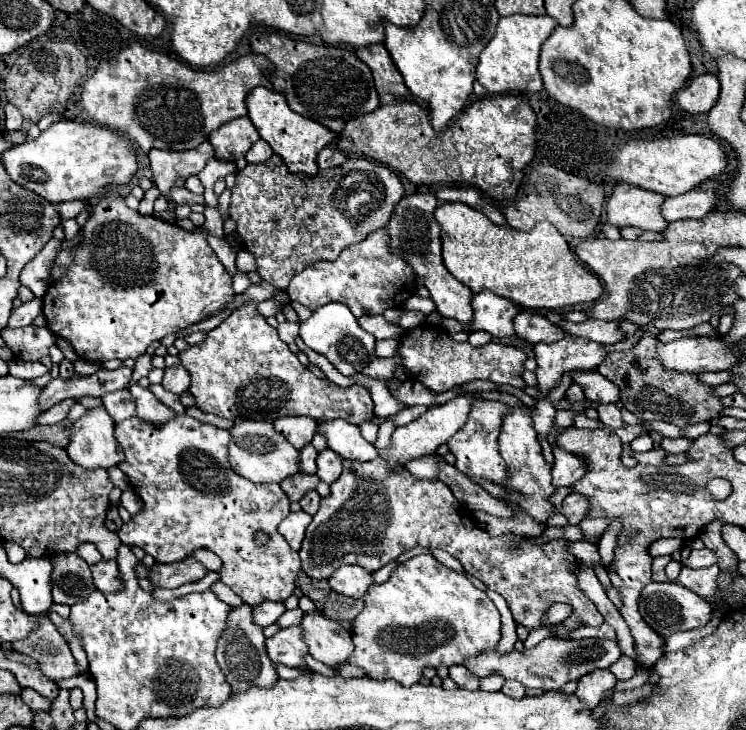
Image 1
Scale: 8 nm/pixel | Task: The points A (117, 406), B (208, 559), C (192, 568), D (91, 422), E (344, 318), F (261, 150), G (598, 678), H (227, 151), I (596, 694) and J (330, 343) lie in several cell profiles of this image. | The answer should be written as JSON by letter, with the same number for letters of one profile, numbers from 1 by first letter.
{"A":1,"B":2,"C":3,"D":4,"E":5,"F":6,"G":7,"H":8,"I":7,"J":5}

